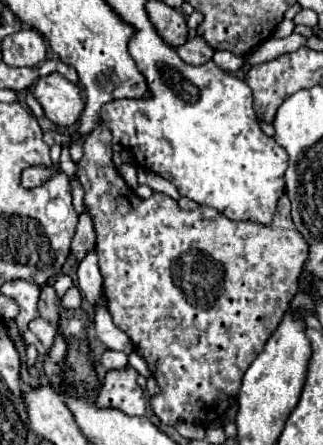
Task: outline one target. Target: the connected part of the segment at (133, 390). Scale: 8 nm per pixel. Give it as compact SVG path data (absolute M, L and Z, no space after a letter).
M132 367L122 371L108 371L98 393L98 407L114 407L126 415L144 415L146 397L136 383L138 373Z

